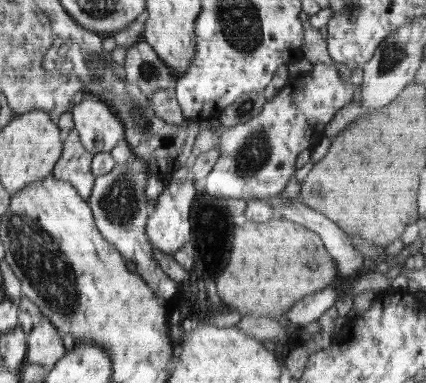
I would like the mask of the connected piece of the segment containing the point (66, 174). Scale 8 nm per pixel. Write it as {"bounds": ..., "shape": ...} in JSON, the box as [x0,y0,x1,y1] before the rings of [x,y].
{"bounds":[52,129,96,202],"shape":[[[75,129],[69,131],[63,144],[62,155],[52,171],[52,177],[69,182],[87,202],[96,179],[91,173],[94,156],[83,148]]]}

